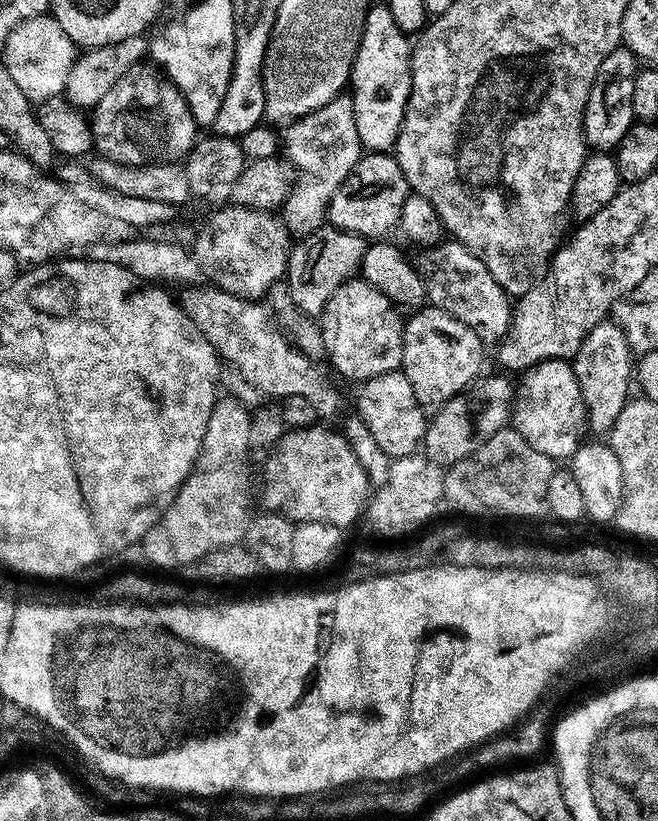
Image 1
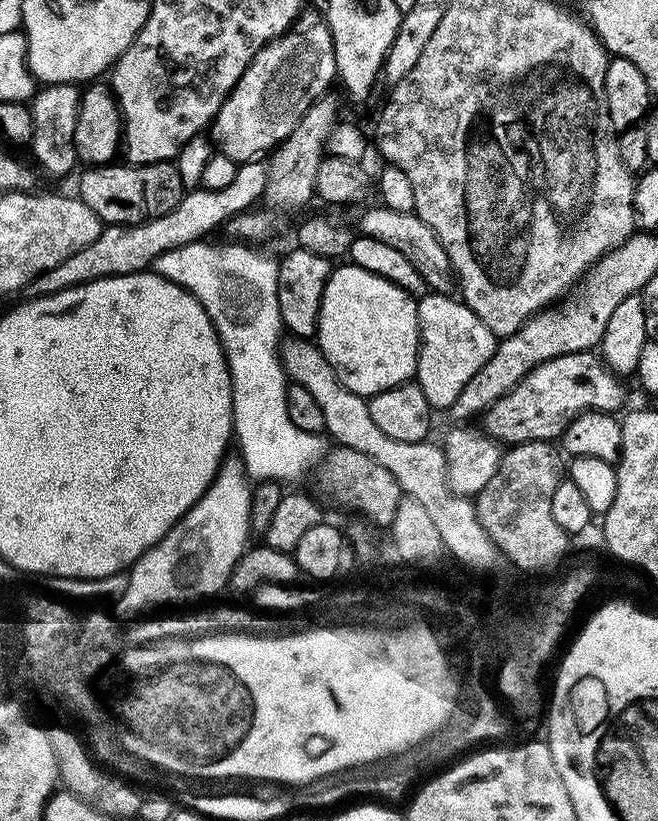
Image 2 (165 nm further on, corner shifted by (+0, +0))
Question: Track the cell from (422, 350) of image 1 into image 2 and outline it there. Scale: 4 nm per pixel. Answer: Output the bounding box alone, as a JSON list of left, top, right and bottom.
[415,294,498,410]

